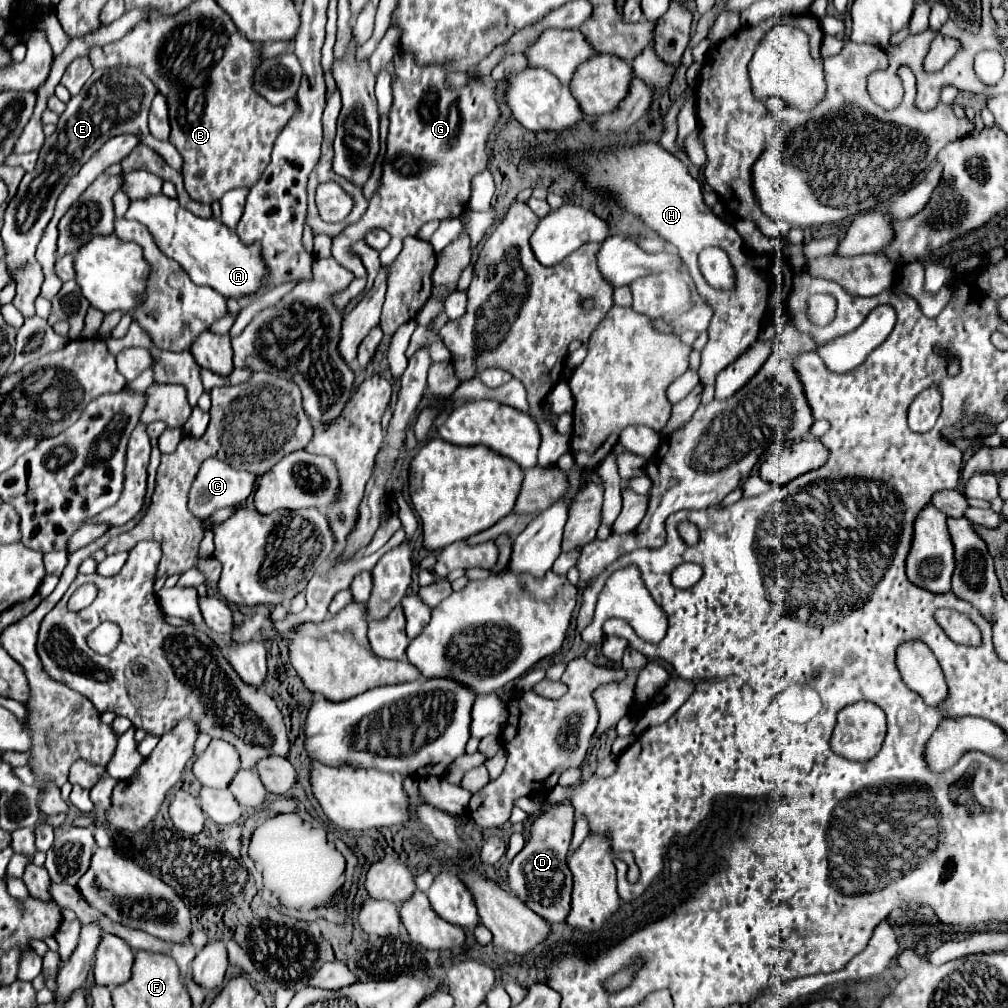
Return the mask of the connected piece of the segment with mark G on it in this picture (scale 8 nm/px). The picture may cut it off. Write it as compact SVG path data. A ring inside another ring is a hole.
M401 47L395 51L393 69L393 105L389 111L387 151L379 187L361 221L333 237L333 257L353 271L355 277L365 277L367 273L361 259L351 251L351 245L365 239L369 231L385 229L391 233L393 239L383 249L383 263L389 265L395 261L407 235L417 235L433 219L443 221L459 217L465 211L469 183L477 173L487 169L487 141L501 117L495 85L475 77L473 71L467 71L467 85L453 89L447 85L449 73L445 69L433 69L433 65L421 69L421 65L413 65L409 53L401 53Z

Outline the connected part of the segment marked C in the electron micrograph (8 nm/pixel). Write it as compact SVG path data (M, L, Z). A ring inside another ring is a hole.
M209 458L201 465L199 475L197 475L197 479L191 487L189 509L195 517L207 519L217 509L223 509L223 507L229 507L229 505L241 505L251 495L251 491L255 487L255 479L257 479L257 475L253 475L249 471L233 469L225 461Z

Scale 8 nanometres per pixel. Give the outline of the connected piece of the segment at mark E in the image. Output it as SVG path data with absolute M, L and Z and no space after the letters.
M121 65L109 69L97 69L83 85L81 93L71 97L71 101L67 103L67 109L57 123L57 131L45 139L35 171L25 173L25 177L21 179L15 197L7 203L1 239L5 245L7 269L13 281L17 283L13 305L23 313L23 317L35 315L33 303L43 283L43 271L35 259L35 247L41 241L43 229L53 217L55 201L63 191L63 187L69 183L69 179L105 141L121 133L137 133L137 137L141 137L141 143L155 149L167 161L167 165L181 171L183 159L177 153L177 149L169 141L155 139L147 129L147 113L155 95L157 95L155 85L139 69Z

